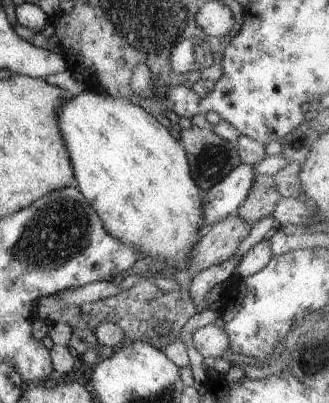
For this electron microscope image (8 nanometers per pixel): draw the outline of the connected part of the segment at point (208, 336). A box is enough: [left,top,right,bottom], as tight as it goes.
[193,323,230,366]

